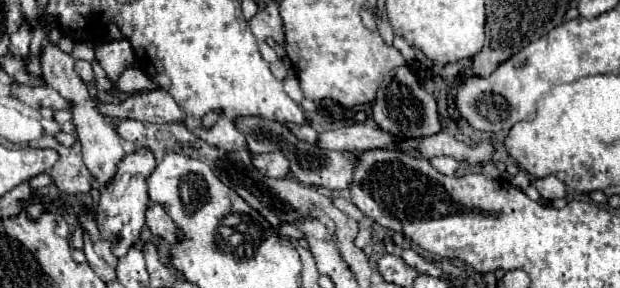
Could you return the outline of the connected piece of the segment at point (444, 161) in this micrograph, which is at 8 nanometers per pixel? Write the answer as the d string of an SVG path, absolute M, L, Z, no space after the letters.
M437 156L437 158L431 160L431 164L433 164L433 168L437 168L445 176L453 176L455 170L459 168L459 162L451 156Z

